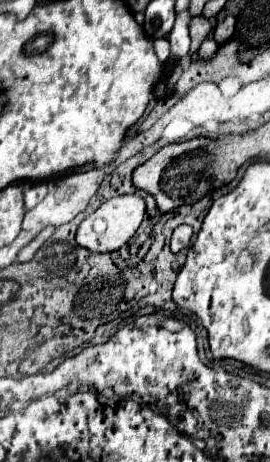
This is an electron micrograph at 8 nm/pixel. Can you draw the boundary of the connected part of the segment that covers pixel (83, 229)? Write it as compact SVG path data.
M140 195L112 197L80 223L76 241L90 251L116 251L124 243L128 243L128 239L132 239L132 235L138 231L144 215L146 215L146 201Z

